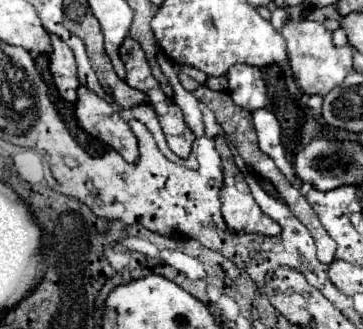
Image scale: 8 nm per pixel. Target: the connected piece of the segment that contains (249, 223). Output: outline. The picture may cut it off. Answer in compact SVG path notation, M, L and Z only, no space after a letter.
M217 136L215 138L215 150L219 152L221 160L223 160L223 188L221 188L221 204L223 204L223 218L227 222L227 228L233 232L233 234L249 234L249 232L255 232L255 234L263 234L263 236L279 236L281 234L281 228L275 220L271 220L269 216L265 216L261 212L261 208L257 206L243 174L239 172L239 168L235 166L233 158L231 158L231 150L225 142L223 136Z

